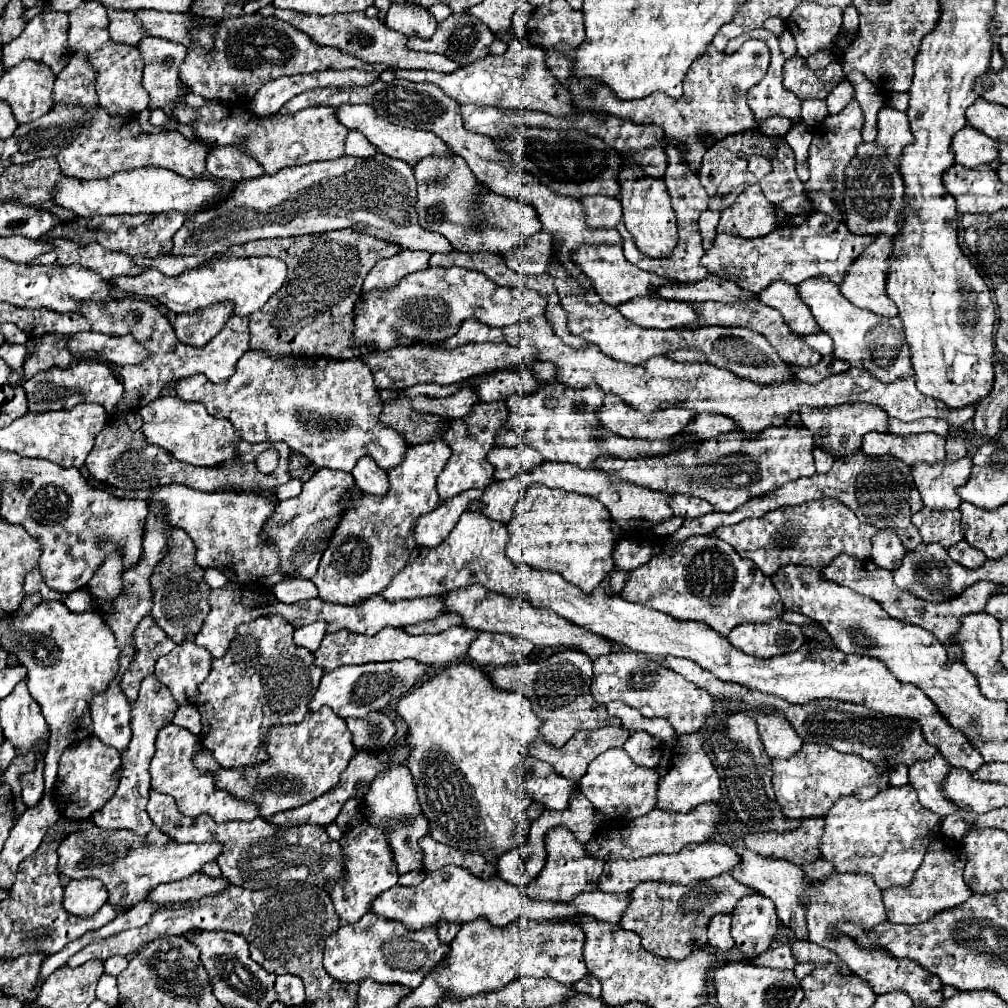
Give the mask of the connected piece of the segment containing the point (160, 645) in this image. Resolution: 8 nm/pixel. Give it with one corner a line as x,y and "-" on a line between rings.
148,616
134,630
134,646
136,646
134,662
120,680
122,692
128,696
130,706
138,698
140,682
154,672
154,662
160,656
168,654
176,644
166,636
166,632
162,632
162,628
158,628
154,618

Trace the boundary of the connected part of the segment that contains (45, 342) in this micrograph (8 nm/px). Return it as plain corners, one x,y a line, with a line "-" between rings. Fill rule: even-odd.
46,334
40,340
34,342
34,348
30,348
30,358
24,362
22,372
12,372
10,384
22,384
24,380
32,378
40,370
48,370
52,366
68,368
74,358
66,350
66,338
60,334

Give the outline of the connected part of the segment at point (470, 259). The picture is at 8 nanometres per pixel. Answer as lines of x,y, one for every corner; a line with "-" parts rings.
492,252
432,254
430,266
460,266
460,268
468,268
468,270
476,270
476,272
486,274
498,286
520,286
522,276
516,278
516,273
500,256

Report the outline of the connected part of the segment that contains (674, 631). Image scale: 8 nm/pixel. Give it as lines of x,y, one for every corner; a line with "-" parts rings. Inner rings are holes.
464,512
454,526
454,532
450,532
450,536
438,548
432,548
430,552
416,548
412,552
406,568
396,574
382,596
390,602
396,602
404,598
444,596
452,590
468,588
470,584
482,584
486,590
504,596
528,598
538,610
556,612
558,616
630,650
654,656
690,658
724,682
736,682
752,690
774,694
782,700
788,700
790,704
806,704
818,698
832,698
840,702
864,704
886,716
920,720
926,742
936,746
952,766
962,766
968,772
974,772
982,766
982,756
978,756
978,750
970,744
970,740
966,740
966,736
962,736
962,732
946,722
930,698
918,686
896,680
894,674
890,674
878,658
822,648
822,644
814,644
814,640
804,642
796,652
788,652
776,658
756,658
734,648
724,636
712,628
706,628
706,624
674,620
664,612
626,602
620,594
610,594
610,576
606,576
606,580
602,580
594,592
584,594
554,572
534,570
524,564
512,564
504,554
508,540
506,524
498,524
480,512

